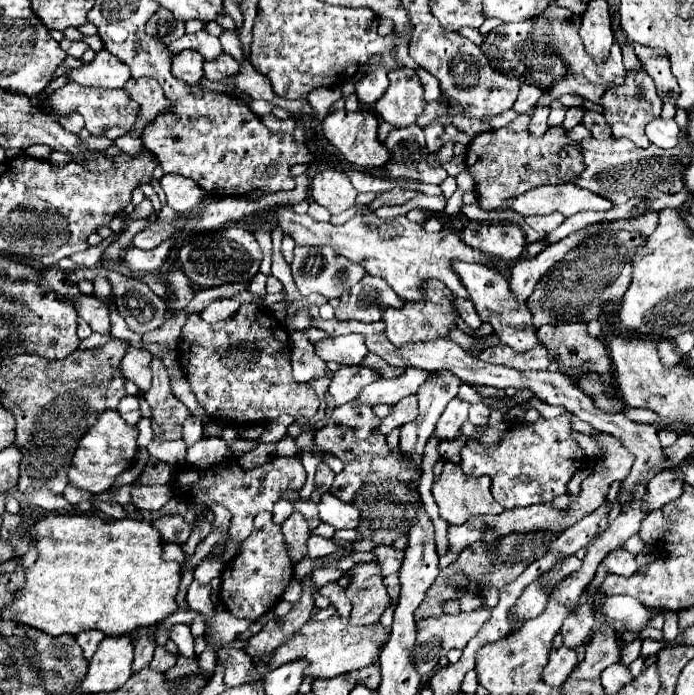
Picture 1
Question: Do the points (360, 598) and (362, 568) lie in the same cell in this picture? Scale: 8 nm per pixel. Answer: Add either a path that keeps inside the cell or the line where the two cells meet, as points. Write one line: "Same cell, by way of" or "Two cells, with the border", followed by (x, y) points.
Same cell, by way of (360, 593)

